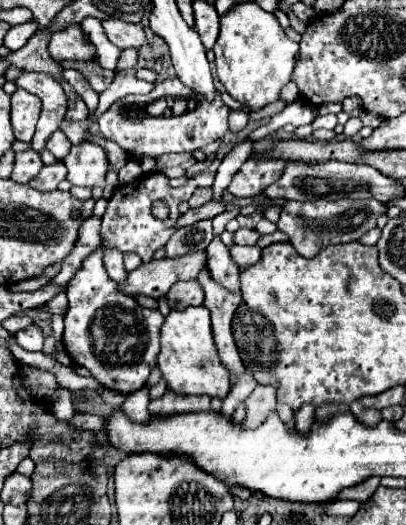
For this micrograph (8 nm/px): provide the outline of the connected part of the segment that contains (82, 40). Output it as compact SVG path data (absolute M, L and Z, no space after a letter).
M70 24L70 28L62 28L62 32L54 32L48 44L48 52L56 62L96 60L96 46L88 40L80 24Z

